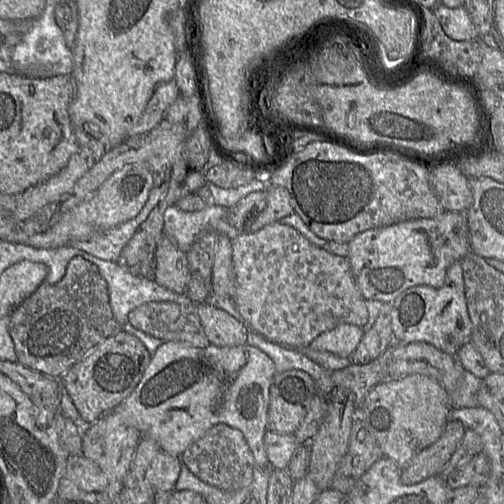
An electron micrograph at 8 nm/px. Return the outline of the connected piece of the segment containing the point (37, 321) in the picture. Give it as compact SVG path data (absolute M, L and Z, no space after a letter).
M75 256L64 277L56 284L43 281L36 291L10 313L9 333L14 343L17 362L53 378L64 374L96 345L117 334L122 327L115 320L109 301L107 283L99 269L83 257Z

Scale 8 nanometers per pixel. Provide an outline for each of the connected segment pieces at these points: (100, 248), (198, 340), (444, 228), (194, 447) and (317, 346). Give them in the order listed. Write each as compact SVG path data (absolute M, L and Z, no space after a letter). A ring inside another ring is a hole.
M163 181L160 186L154 186L149 192L145 205L135 218L106 232L98 233L90 240L71 242L68 246L81 249L102 260L118 262L124 246L133 237L138 227L145 221L150 212L165 196L167 189L167 181Z
M188 296L183 300L148 302L141 304L129 312L128 322L136 329L148 334L162 342L175 341L204 348L210 342L201 325L197 305Z
M445 211L435 218L407 220L361 232L348 242L348 249L352 274L362 296L392 303L408 288L443 286L447 269L471 252L470 231L465 212Z
M226 424L209 429L182 453L180 461L200 480L223 491L237 491L250 485L256 467L242 432Z
M344 323L332 330L321 333L309 346L315 350L327 351L340 357L350 358L363 333L362 328Z

